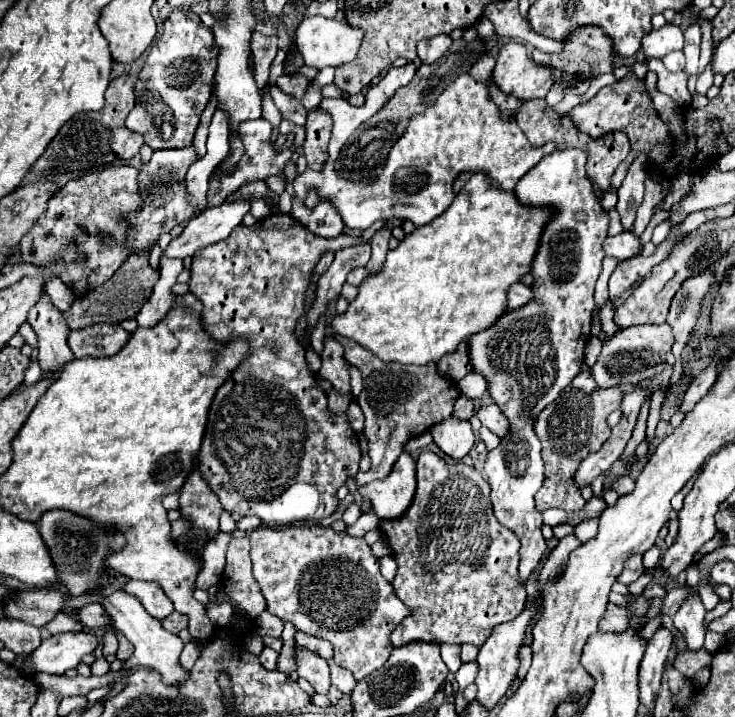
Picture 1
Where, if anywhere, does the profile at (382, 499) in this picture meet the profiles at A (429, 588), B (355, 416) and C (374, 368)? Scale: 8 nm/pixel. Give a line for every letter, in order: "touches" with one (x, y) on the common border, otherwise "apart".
A: touches (412, 499)
B: apart
C: touches (385, 476)

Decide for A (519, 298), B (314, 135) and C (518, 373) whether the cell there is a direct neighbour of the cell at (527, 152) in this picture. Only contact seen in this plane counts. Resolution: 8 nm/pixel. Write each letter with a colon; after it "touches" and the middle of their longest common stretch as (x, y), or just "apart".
A: apart
B: touches (328, 141)
C: touches (532, 167)

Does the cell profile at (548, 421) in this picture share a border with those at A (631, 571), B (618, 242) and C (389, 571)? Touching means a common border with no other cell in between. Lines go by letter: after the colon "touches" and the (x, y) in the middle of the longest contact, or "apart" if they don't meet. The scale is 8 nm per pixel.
A: apart
B: apart
C: apart

